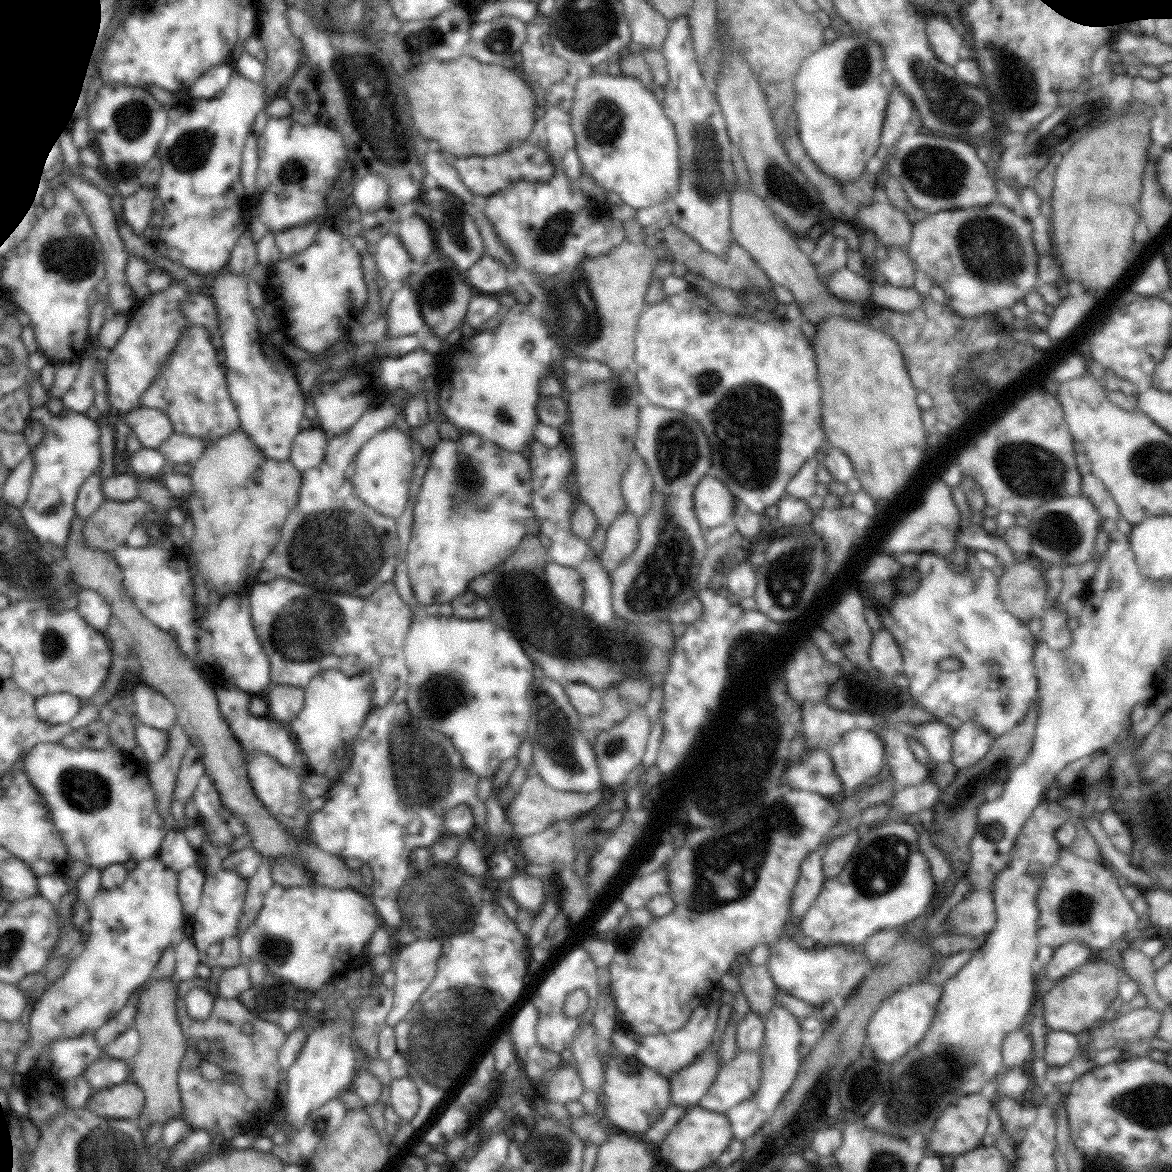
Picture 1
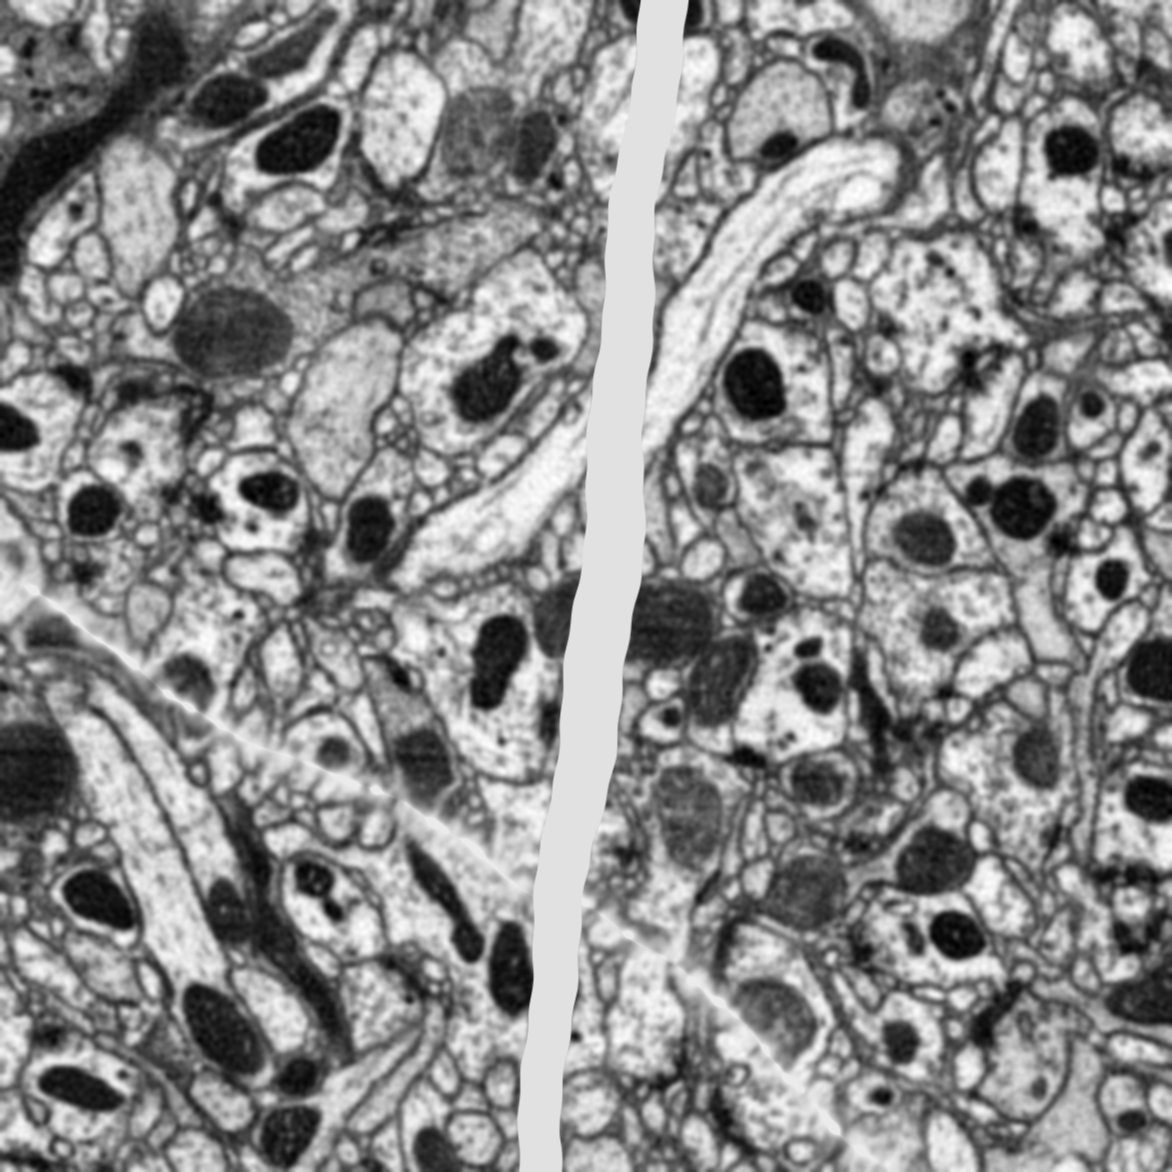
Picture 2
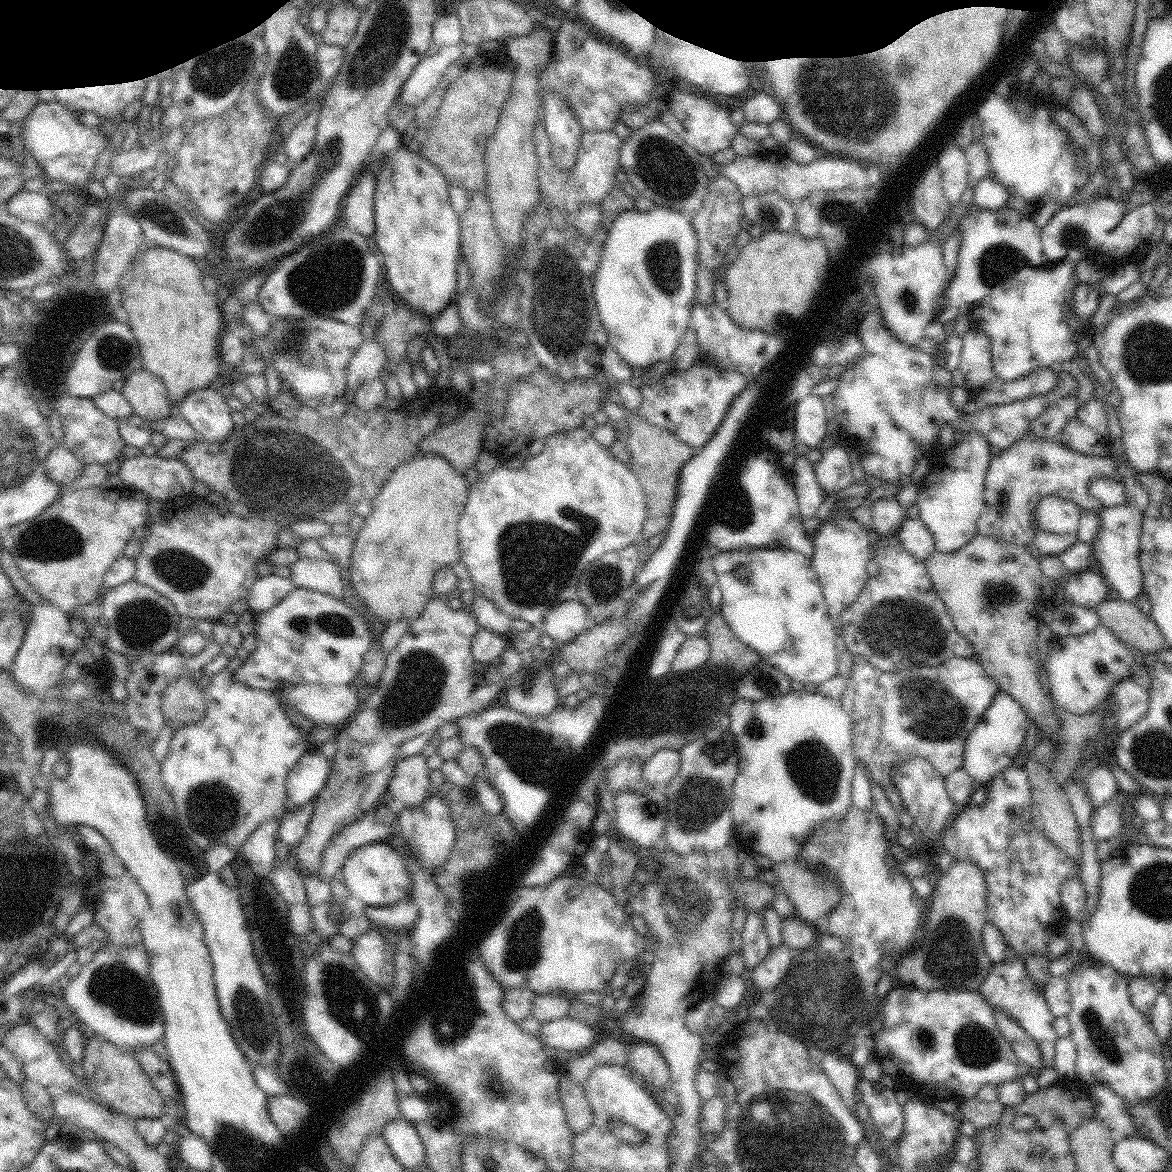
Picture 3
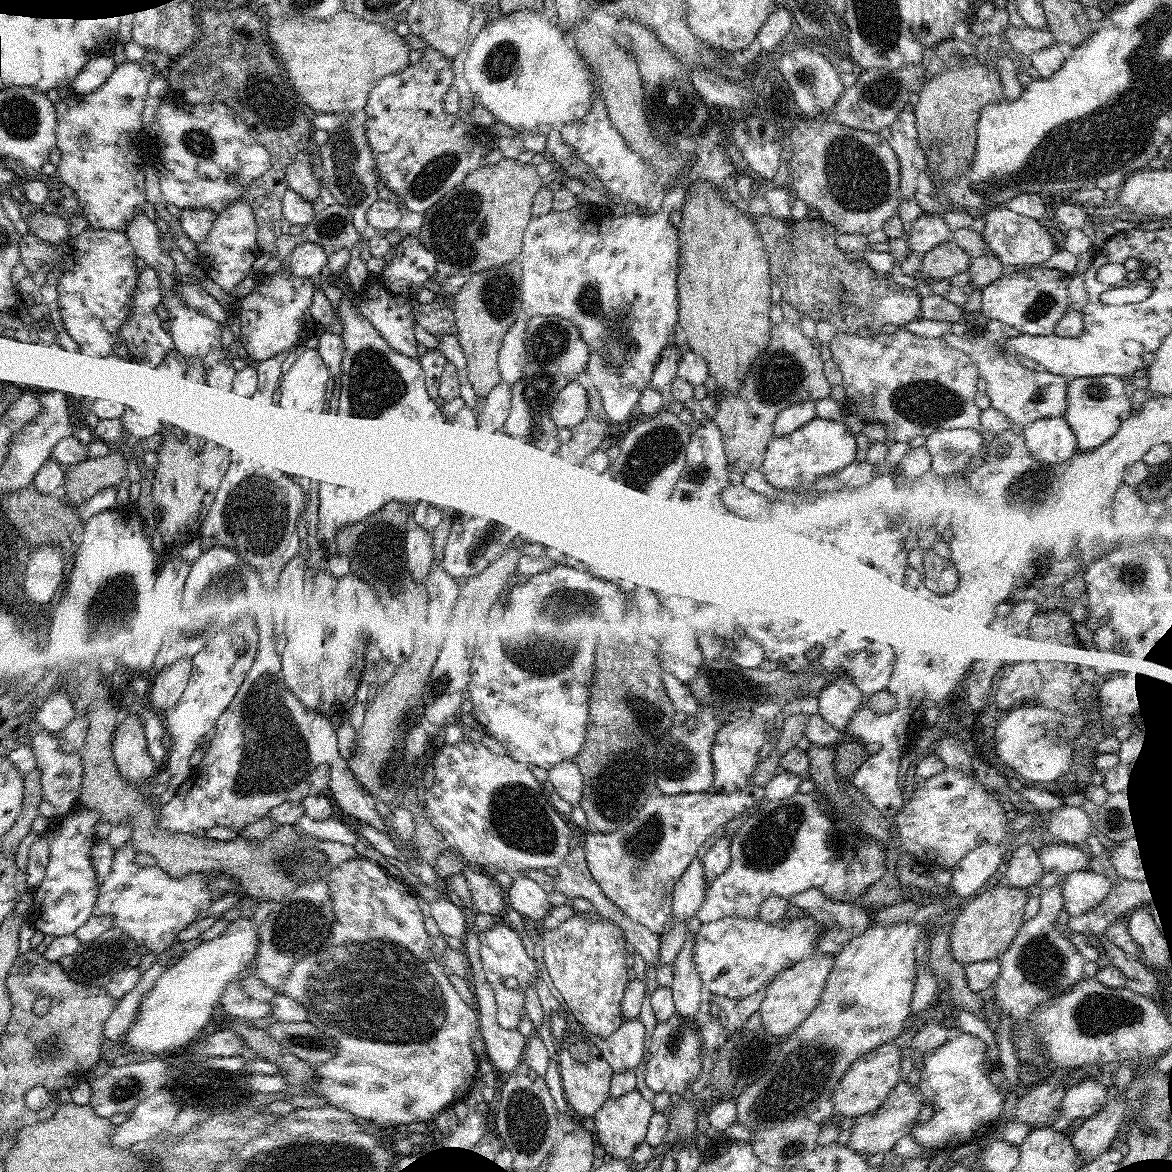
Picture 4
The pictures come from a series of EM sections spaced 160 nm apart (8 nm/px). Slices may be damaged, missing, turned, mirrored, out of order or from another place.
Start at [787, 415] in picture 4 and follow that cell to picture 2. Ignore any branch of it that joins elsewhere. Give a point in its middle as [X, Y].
[256, 430]

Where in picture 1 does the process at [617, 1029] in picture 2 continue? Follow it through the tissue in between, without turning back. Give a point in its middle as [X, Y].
[573, 967]

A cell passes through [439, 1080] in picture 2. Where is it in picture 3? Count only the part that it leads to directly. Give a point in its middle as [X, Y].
[404, 1139]

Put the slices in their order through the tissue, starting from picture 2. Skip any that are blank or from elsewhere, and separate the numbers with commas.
2, 3, 1, 4

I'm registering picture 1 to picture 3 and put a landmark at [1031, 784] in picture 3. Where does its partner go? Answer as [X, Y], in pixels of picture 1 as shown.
[211, 699]

